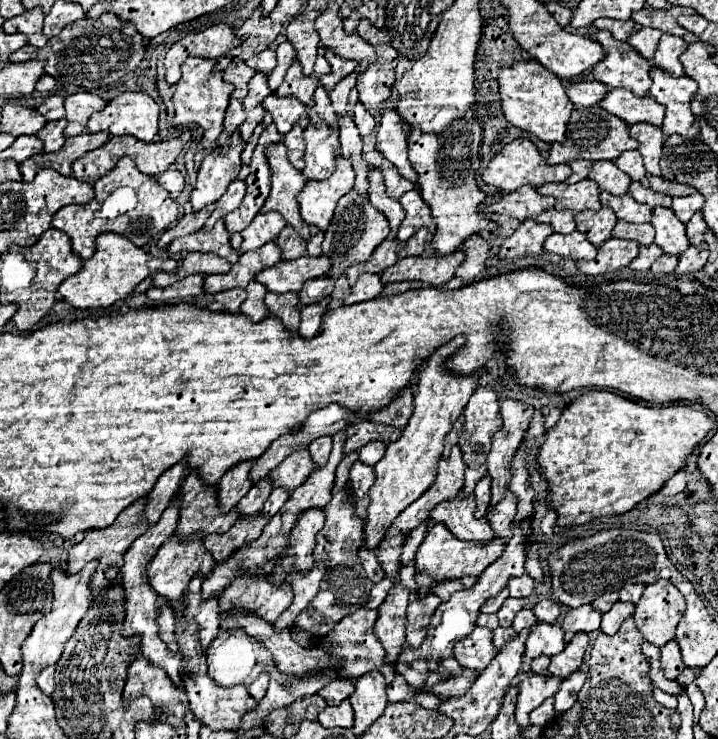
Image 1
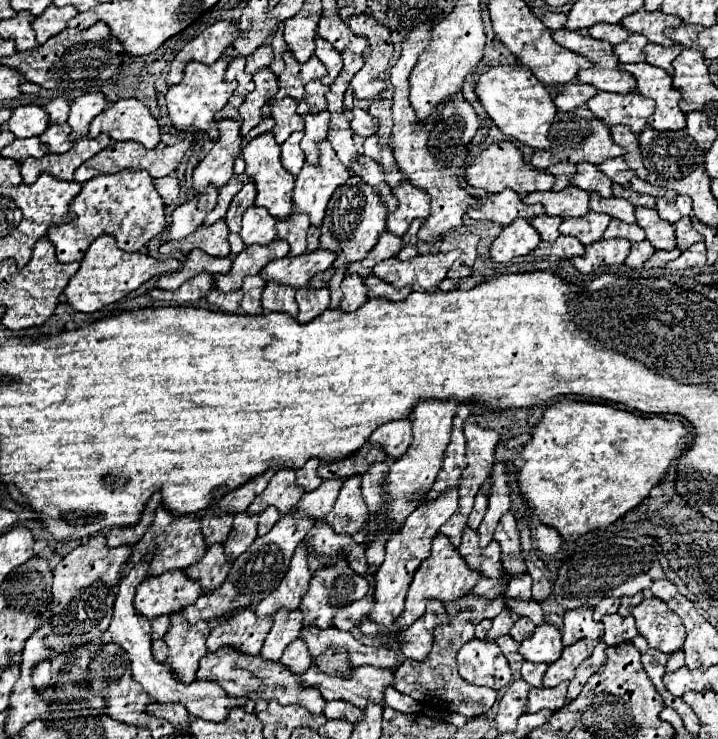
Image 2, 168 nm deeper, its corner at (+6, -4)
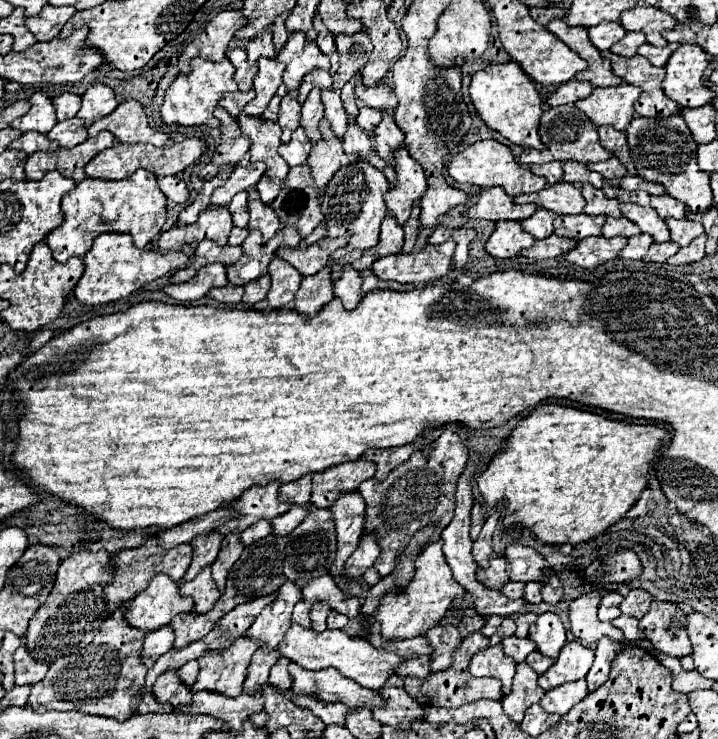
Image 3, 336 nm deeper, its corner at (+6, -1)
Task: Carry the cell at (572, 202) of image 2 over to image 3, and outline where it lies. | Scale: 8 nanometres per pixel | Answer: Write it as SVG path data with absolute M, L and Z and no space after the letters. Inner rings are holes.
M568 182L548 186L534 194L520 194L514 198L514 202L534 202L536 206L552 210L556 214L580 214L584 208L584 198L580 196L580 190Z

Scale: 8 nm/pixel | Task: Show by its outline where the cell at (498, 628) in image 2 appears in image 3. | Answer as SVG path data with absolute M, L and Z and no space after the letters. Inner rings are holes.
M504 618L504 622L502 622L502 626L496 630L496 634L490 638L490 644L494 646L494 644L500 644L504 638L508 638L508 636L514 636L514 630L516 630L516 624L514 624L514 620L512 618Z

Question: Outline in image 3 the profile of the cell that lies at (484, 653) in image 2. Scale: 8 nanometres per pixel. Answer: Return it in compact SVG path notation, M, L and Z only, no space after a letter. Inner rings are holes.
M488 646L470 660L472 676L492 676L502 682L502 692L508 694L516 674L516 662L504 654L502 646Z

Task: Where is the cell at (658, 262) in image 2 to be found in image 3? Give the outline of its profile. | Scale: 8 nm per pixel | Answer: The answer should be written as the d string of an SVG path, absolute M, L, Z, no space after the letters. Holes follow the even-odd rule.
M664 242L664 244L652 244L648 254L644 256L644 262L666 262L666 258L674 256L680 250L674 242Z

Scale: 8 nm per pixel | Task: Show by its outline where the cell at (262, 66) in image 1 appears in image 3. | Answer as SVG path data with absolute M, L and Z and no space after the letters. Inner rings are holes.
M266 28L256 38L252 38L246 44L246 52L248 52L248 62L250 64L256 64L258 58L262 58L262 56L274 58L276 56L276 50L274 50L274 44L272 44L272 30Z

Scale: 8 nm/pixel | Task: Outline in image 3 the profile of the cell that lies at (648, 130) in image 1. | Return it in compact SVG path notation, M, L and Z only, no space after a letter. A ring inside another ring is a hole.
M600 126L598 128L598 136L600 136L600 142L606 150L610 150L624 166L630 174L636 174L636 168L630 160L630 152L628 152L628 144L626 144L626 136L624 132L618 132L614 130L612 126Z

